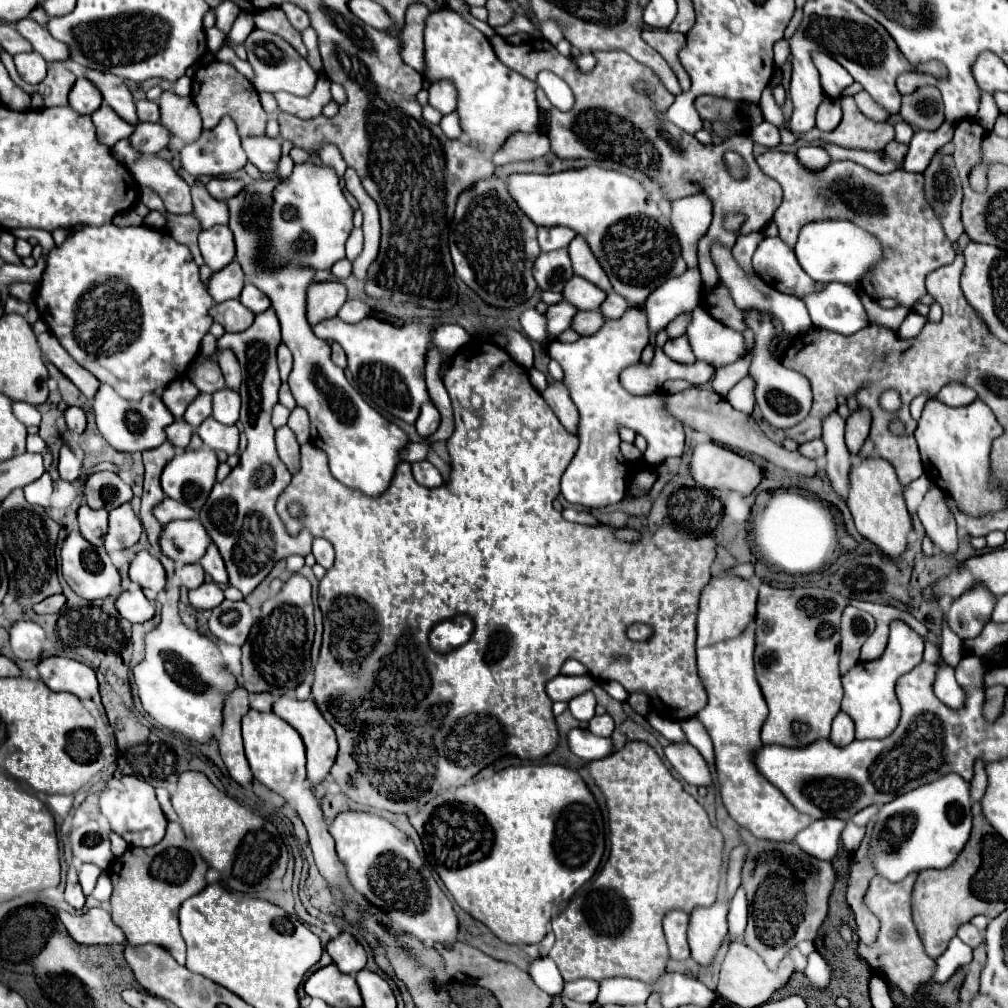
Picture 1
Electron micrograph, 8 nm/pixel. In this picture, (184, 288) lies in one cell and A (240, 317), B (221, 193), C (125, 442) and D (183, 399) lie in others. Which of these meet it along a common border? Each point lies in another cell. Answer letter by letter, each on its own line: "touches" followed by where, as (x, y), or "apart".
A: touches (209, 313)
B: apart
C: touches (125, 397)
D: touches (172, 381)

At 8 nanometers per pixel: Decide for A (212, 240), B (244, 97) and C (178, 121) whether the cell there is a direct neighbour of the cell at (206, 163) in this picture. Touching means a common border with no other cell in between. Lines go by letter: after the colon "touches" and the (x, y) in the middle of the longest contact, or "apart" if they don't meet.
A: apart
B: touches (231, 119)
C: touches (196, 139)

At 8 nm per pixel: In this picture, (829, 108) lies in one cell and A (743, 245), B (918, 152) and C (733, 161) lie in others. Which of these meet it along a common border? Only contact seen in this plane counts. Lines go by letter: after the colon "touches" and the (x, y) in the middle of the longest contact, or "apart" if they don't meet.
A: apart
B: apart
C: apart

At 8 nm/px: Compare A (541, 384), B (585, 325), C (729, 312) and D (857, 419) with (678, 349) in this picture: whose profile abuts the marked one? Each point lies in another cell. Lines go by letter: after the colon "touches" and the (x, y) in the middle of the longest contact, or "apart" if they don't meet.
A: apart
B: apart
C: apart
D: apart

